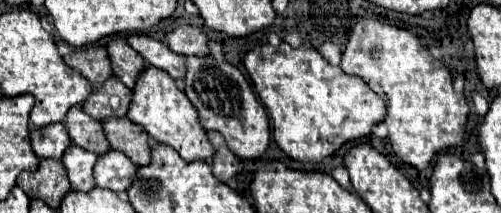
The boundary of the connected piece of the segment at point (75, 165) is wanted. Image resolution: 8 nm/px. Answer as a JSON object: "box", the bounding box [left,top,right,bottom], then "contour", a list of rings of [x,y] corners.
{"box":[62,145,98,193],"contour":[[[72,145],[72,151],[68,151],[68,155],[64,155],[62,163],[68,171],[68,179],[72,183],[74,191],[84,191],[88,193],[90,189],[96,187],[94,183],[94,165],[96,165],[98,155],[84,151],[82,147]]]}

